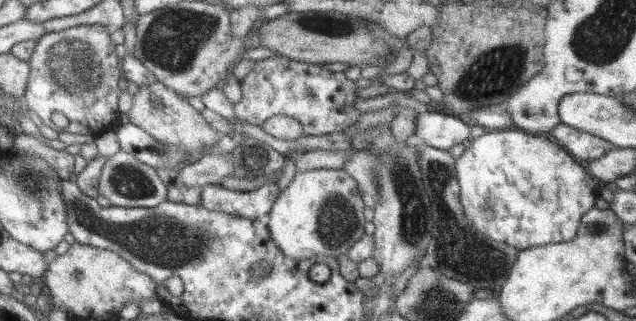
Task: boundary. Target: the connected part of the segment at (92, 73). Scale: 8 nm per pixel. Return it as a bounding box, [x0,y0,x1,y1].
[23,24,124,139]

